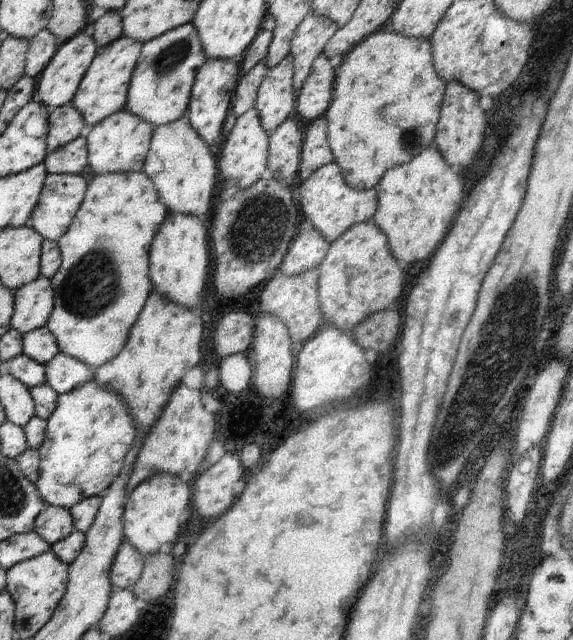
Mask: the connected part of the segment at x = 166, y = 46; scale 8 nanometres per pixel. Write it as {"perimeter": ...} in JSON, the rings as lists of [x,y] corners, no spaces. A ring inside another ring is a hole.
{"perimeter":[[[193,23],[145,43],[131,80],[126,109],[155,128],[183,120],[190,111],[195,80],[206,60],[206,50]]]}

